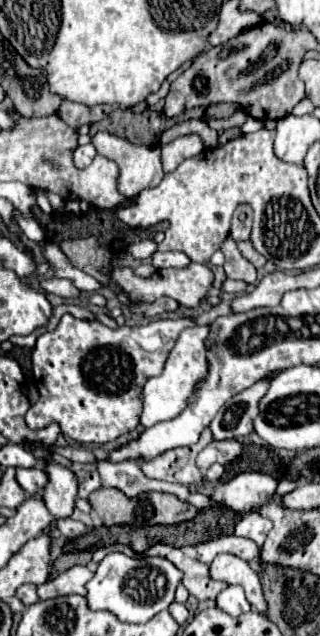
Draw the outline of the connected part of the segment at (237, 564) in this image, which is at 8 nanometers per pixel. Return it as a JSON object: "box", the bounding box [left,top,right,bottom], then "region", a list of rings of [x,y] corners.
{"box":[210,553,266,613],"region":[[[220,553],[212,563],[210,563],[210,577],[214,581],[224,581],[228,585],[240,585],[246,591],[246,599],[250,601],[252,609],[258,613],[266,613],[266,601],[262,595],[262,585],[258,575],[250,569],[246,561],[240,557],[234,557],[230,553]]]}

